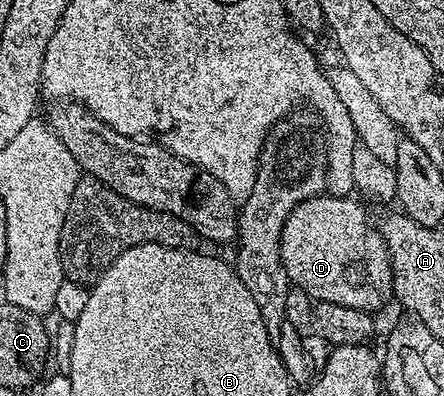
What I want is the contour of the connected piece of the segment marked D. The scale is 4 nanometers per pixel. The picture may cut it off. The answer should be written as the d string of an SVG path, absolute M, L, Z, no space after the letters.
M322 193L298 203L283 226L281 261L285 265L288 280L311 296L312 300L333 302L370 313L378 313L387 302L392 302L393 273L383 234L379 232L373 219L371 223L366 209L355 197L338 199L336 195Z

